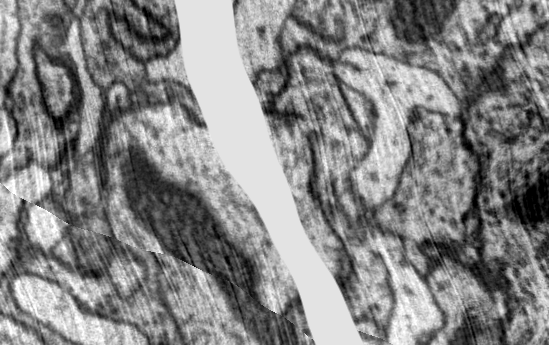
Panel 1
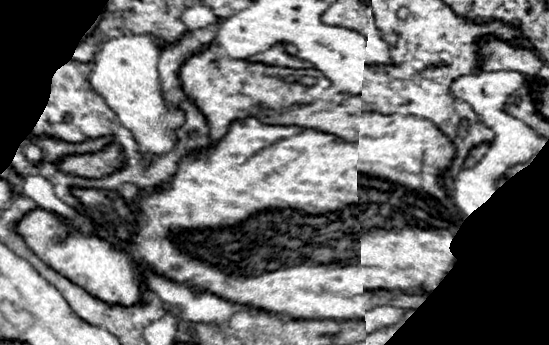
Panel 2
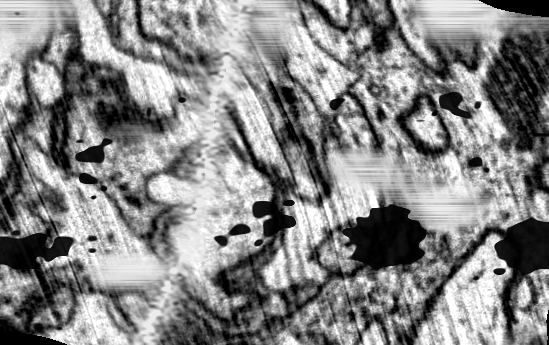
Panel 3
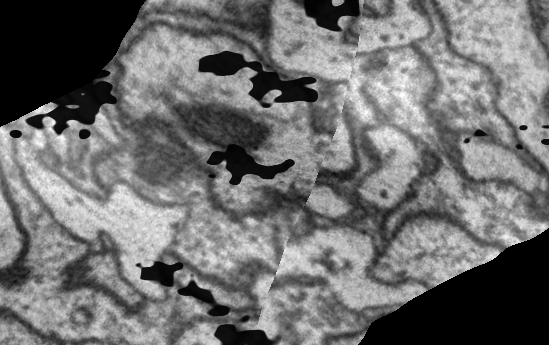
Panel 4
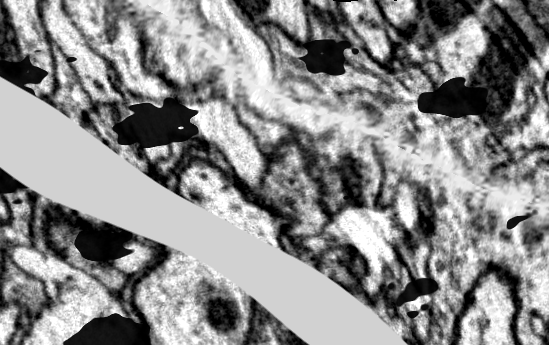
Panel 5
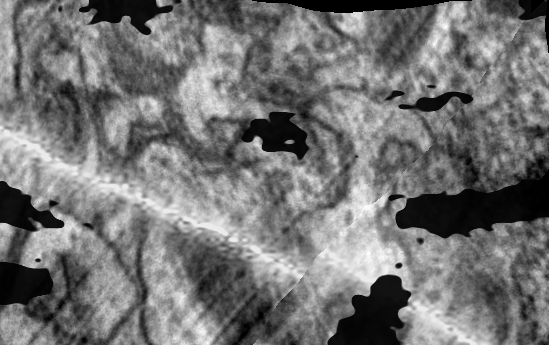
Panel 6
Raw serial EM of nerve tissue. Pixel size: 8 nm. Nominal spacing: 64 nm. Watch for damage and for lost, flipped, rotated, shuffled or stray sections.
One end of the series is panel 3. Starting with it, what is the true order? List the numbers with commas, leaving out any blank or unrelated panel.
3, 5, 4, 6, 1, 2

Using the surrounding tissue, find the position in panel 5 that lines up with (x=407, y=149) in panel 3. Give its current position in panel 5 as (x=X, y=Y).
(x=408, y=176)

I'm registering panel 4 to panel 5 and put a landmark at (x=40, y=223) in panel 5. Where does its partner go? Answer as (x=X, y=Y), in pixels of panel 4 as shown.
(x=429, y=64)

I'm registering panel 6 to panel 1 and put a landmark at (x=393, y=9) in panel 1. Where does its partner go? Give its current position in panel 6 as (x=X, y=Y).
(x=372, y=42)

